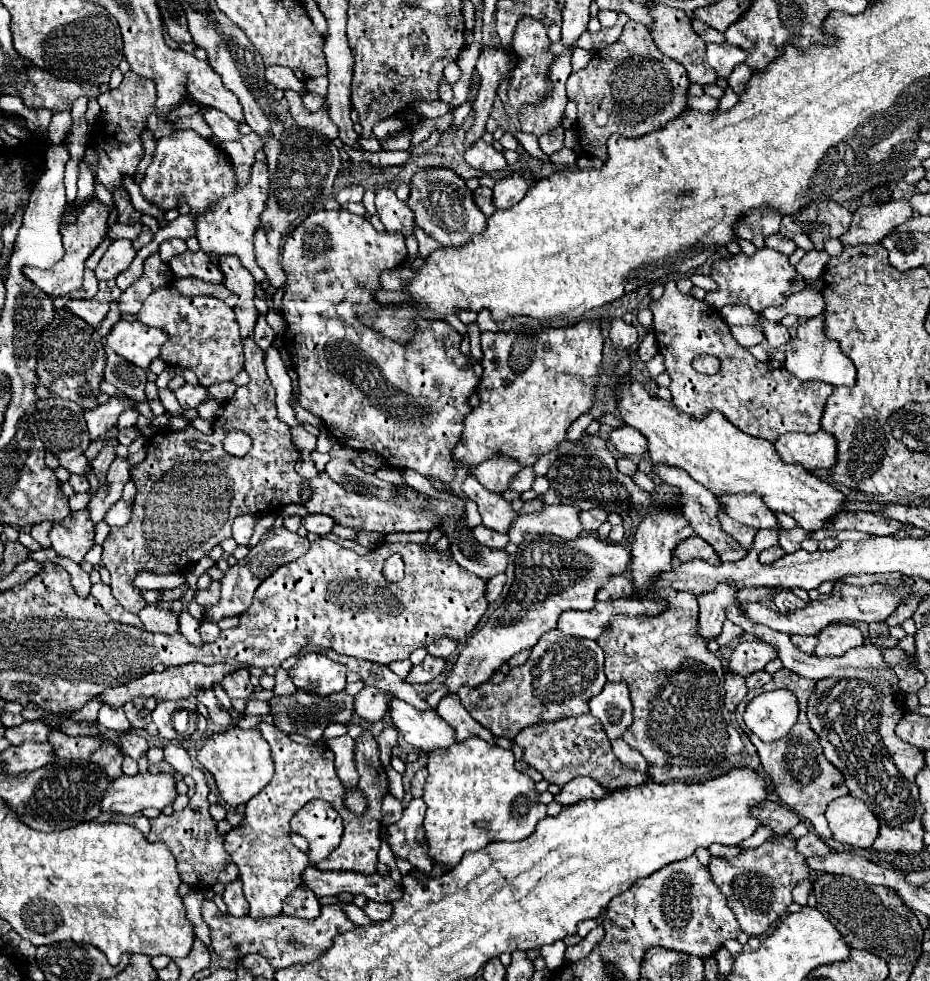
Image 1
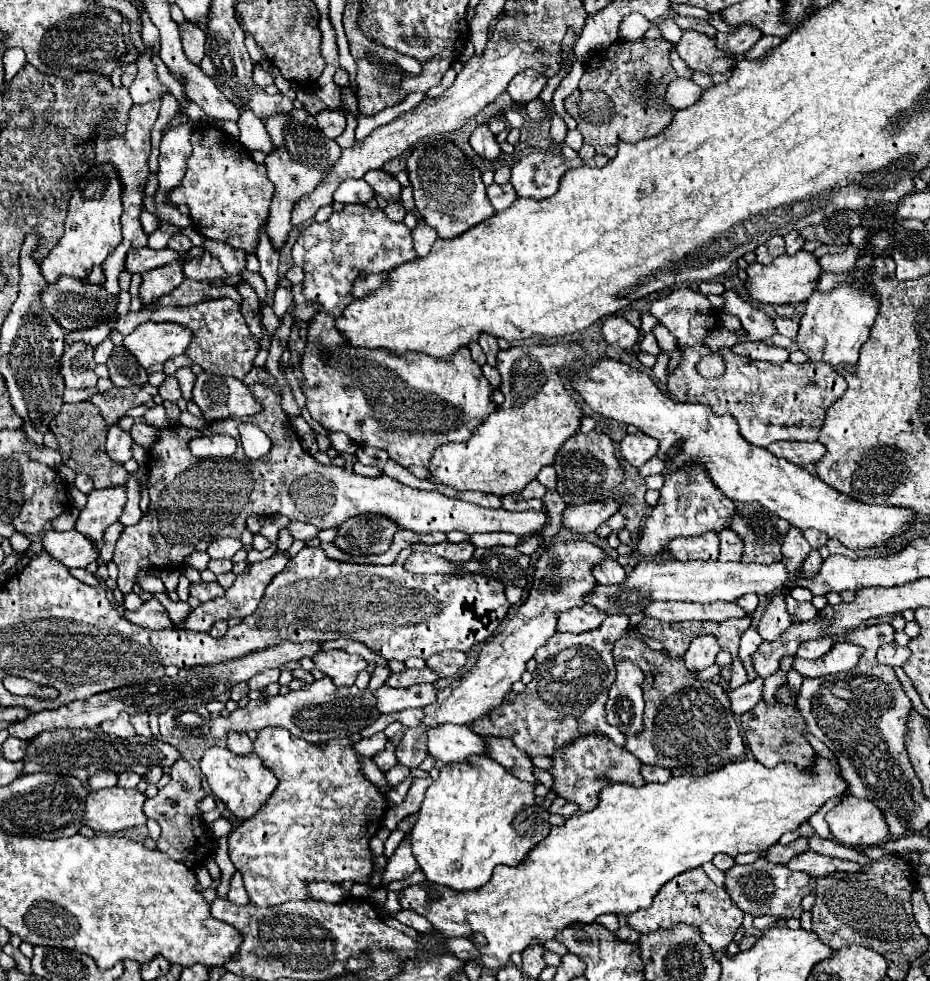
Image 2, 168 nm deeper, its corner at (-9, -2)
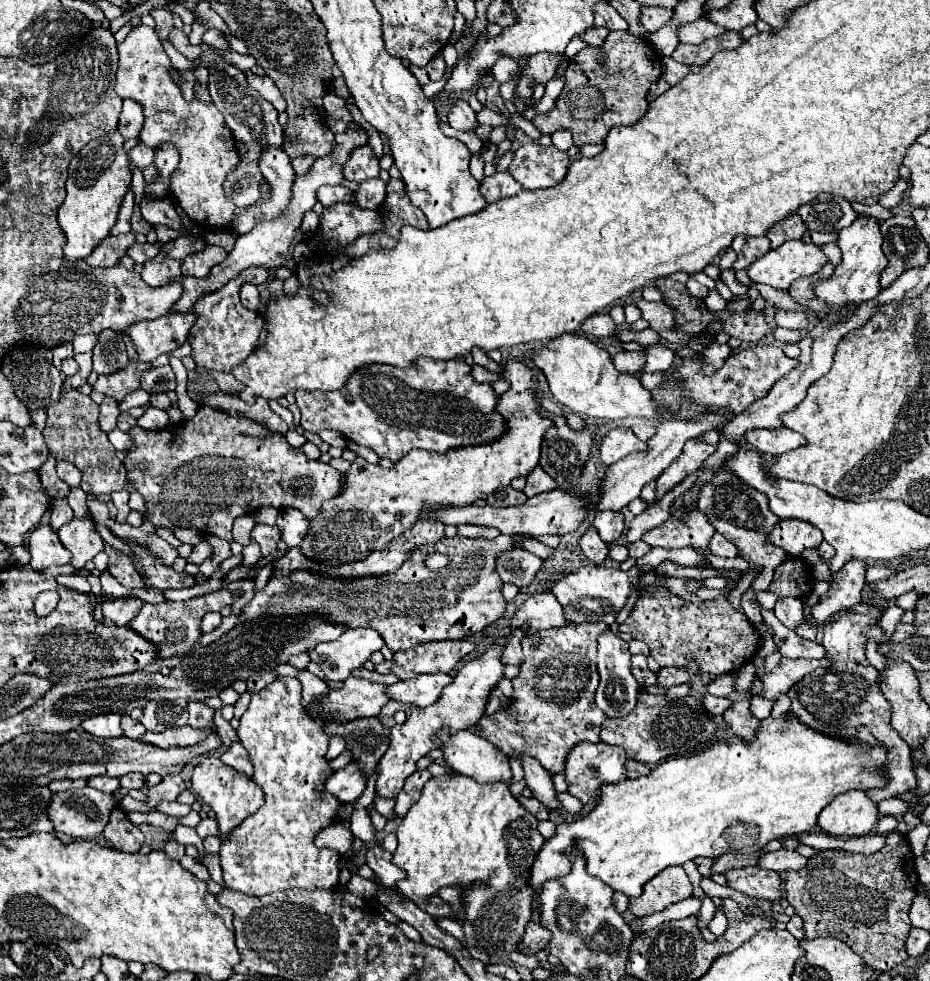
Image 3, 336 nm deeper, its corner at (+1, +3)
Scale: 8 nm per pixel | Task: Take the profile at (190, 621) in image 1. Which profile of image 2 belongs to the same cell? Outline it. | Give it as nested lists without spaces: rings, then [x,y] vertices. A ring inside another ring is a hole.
[[[155,594],[155,598],[163,604],[163,608],[167,610],[169,618],[175,624],[183,624],[187,620],[187,616],[191,614],[191,610],[193,610],[187,602],[171,602],[171,598],[167,594]]]

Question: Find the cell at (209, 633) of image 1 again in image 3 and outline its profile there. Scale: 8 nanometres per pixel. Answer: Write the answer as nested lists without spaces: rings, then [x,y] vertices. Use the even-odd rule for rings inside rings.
[[[207,613],[201,621],[201,629],[203,633],[211,633],[221,625],[221,613]]]

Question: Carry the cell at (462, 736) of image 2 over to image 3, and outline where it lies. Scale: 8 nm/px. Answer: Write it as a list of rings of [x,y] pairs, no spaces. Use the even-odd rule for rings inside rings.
[[[441,731],[439,739],[443,743],[441,749],[445,751],[447,765],[453,771],[457,771],[459,775],[467,775],[477,783],[495,783],[495,781],[499,781],[499,783],[511,785],[513,773],[511,773],[511,767],[509,767],[509,759],[505,757],[505,753],[501,755],[501,751],[493,743],[489,743],[487,739],[477,737],[471,731],[459,731],[455,735],[449,735],[449,731]]]

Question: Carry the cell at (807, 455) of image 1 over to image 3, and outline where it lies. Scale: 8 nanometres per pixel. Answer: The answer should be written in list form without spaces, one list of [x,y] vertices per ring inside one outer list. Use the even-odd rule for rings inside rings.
[[[779,427],[773,431],[765,431],[765,429],[747,431],[745,439],[761,455],[781,455],[781,453],[793,451],[805,443],[803,435],[787,431],[785,427]]]

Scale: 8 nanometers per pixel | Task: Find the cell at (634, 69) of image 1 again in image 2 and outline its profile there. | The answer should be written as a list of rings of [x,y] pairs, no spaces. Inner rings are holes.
[[[619,40],[613,42],[607,50],[601,52],[593,52],[587,64],[587,70],[579,82],[579,88],[565,98],[565,108],[567,112],[577,120],[577,130],[583,134],[585,144],[593,146],[595,152],[605,154],[607,158],[615,156],[615,148],[617,142],[639,142],[643,138],[651,138],[657,136],[659,132],[663,132],[663,128],[667,128],[667,124],[673,120],[673,112],[675,108],[671,104],[667,104],[665,100],[665,92],[671,80],[677,78],[673,66],[671,66],[671,48],[675,44],[669,40]]]

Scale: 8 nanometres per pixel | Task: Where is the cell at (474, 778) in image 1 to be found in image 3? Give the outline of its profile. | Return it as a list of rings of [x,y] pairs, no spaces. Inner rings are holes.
[[[445,775],[441,777],[441,781],[439,777],[431,777],[421,791],[421,799],[401,819],[397,839],[399,845],[391,861],[407,873],[405,879],[397,881],[397,889],[405,897],[427,911],[433,919],[459,921],[465,933],[465,947],[483,949],[495,963],[507,963],[509,953],[513,951],[521,953],[519,943],[533,911],[533,887],[529,887],[529,867],[533,867],[533,861],[537,859],[545,839],[537,831],[535,815],[529,815],[529,811],[519,805],[509,787],[505,787],[503,783],[479,785],[465,775]],[[445,885],[459,885],[463,889],[463,919],[457,919],[451,905],[435,894]]]

